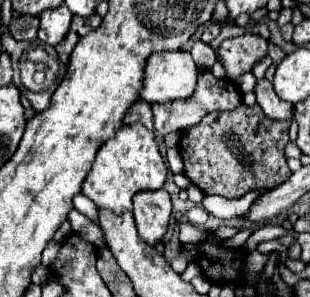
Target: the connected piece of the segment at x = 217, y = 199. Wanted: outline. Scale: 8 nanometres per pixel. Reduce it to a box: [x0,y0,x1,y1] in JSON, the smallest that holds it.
[202,192,262,218]

